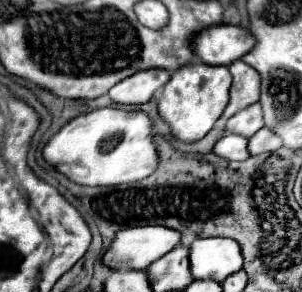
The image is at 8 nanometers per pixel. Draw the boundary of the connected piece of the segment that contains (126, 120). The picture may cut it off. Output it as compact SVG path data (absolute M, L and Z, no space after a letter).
M99 108L73 118L53 136L43 156L69 180L83 186L131 184L151 176L159 168L159 152L151 134L153 122L141 110Z

